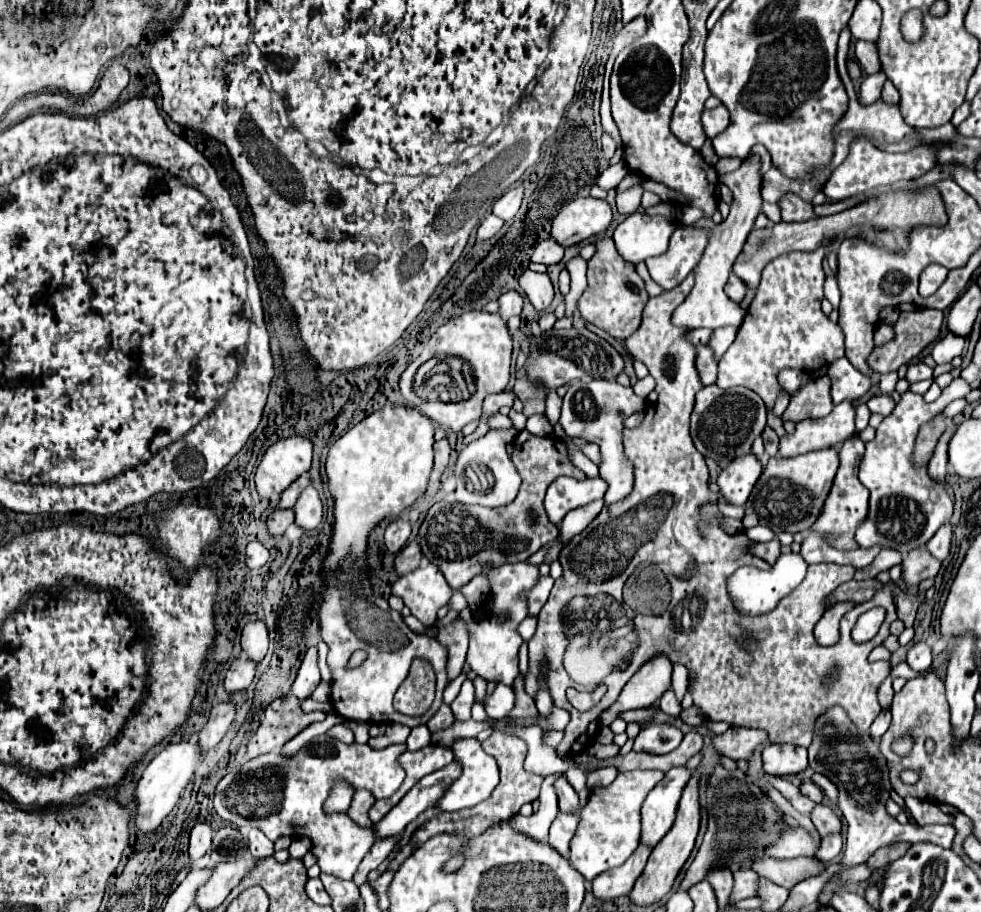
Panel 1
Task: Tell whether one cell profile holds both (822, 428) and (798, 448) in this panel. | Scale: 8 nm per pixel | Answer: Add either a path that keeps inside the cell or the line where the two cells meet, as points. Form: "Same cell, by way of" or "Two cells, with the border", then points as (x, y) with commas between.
Same cell, by way of (811, 441)

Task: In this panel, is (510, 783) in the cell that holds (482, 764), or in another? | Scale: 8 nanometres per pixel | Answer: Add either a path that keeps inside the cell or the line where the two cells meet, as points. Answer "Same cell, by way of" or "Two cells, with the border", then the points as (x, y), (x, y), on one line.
Two cells, with the border (474, 807), (488, 799), (491, 796), (492, 790), (495, 789), (500, 781), (497, 762), (492, 755), (486, 754), (483, 751), (481, 742)

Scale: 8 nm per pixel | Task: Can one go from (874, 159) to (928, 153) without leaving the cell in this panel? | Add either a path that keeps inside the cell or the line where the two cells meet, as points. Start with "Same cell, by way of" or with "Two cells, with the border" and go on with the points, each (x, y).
Same cell, by way of (901, 159)

